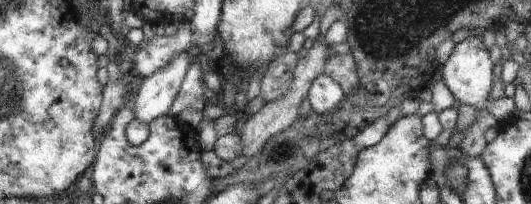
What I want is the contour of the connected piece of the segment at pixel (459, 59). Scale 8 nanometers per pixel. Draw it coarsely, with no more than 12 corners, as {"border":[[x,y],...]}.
{"border":[[469,34],[441,65],[457,104],[491,109],[494,66]]}

